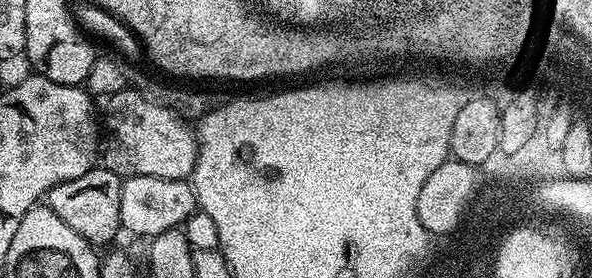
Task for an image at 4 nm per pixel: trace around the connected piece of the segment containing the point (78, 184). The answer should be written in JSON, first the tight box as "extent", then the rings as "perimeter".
{"extent":[44,165,123,245],"perimeter":[[[95,165],[88,173],[83,175],[75,174],[72,181],[58,183],[45,195],[44,203],[45,206],[52,209],[52,213],[56,213],[56,217],[60,217],[60,221],[64,221],[64,225],[69,225],[75,233],[80,233],[80,237],[84,237],[92,245],[110,243],[122,231],[122,222],[120,221],[120,189],[122,188],[122,180],[123,176],[112,173],[107,167]]]}

